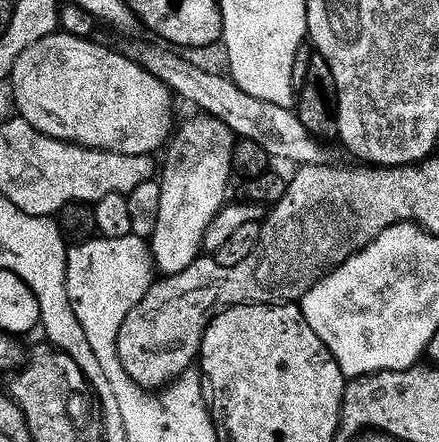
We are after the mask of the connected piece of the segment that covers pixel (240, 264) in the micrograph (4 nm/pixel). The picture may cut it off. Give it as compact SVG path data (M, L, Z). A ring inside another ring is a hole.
M307 209L307 213L295 213L295 217L283 217L283 221L275 221L275 217L271 217L271 225L267 225L267 229L259 229L257 247L244 252L242 257L235 260L233 267L221 267L221 263L217 263L214 256L200 255L196 257L195 261L189 263L184 270L177 271L175 274L166 274L159 279L161 281L156 280L152 283L145 291L142 299L131 308L129 315L125 315L125 319L117 331L115 346L117 347L117 355L121 359L121 367L144 389L148 391L158 390L164 383L178 377L186 369L192 368L193 362L199 356L199 344L205 335L205 327L220 309L226 309L229 305L286 305L298 302L305 295L305 291L309 291L309 287L313 283L317 283L320 277L330 269L336 269L350 254L351 245L347 245L347 237L319 237L319 209Z

